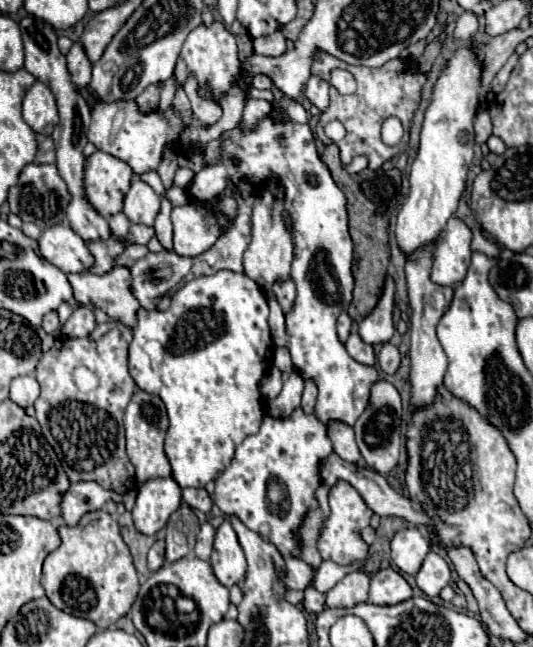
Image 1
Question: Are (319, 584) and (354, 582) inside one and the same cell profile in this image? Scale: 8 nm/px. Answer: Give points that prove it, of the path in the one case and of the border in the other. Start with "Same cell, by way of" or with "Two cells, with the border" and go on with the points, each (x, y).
Two cells, with the border (325, 593), (331, 590), (346, 574), (349, 574), (351, 571), (360, 570)

